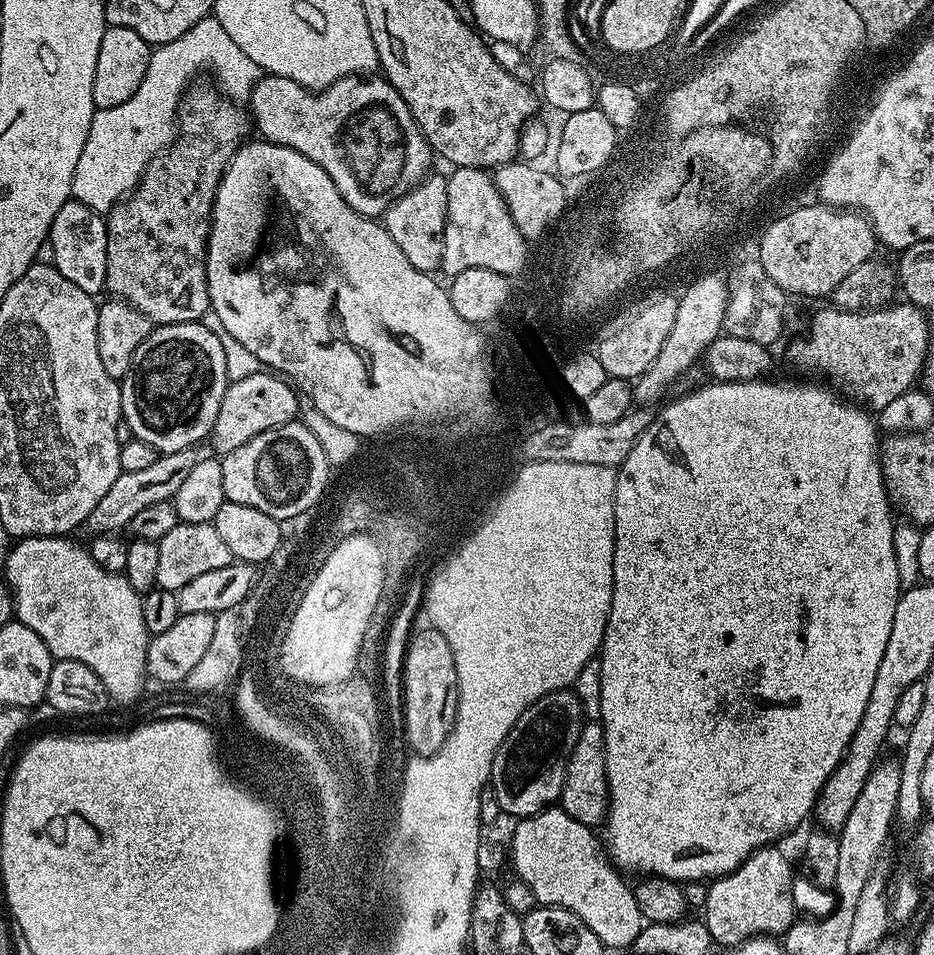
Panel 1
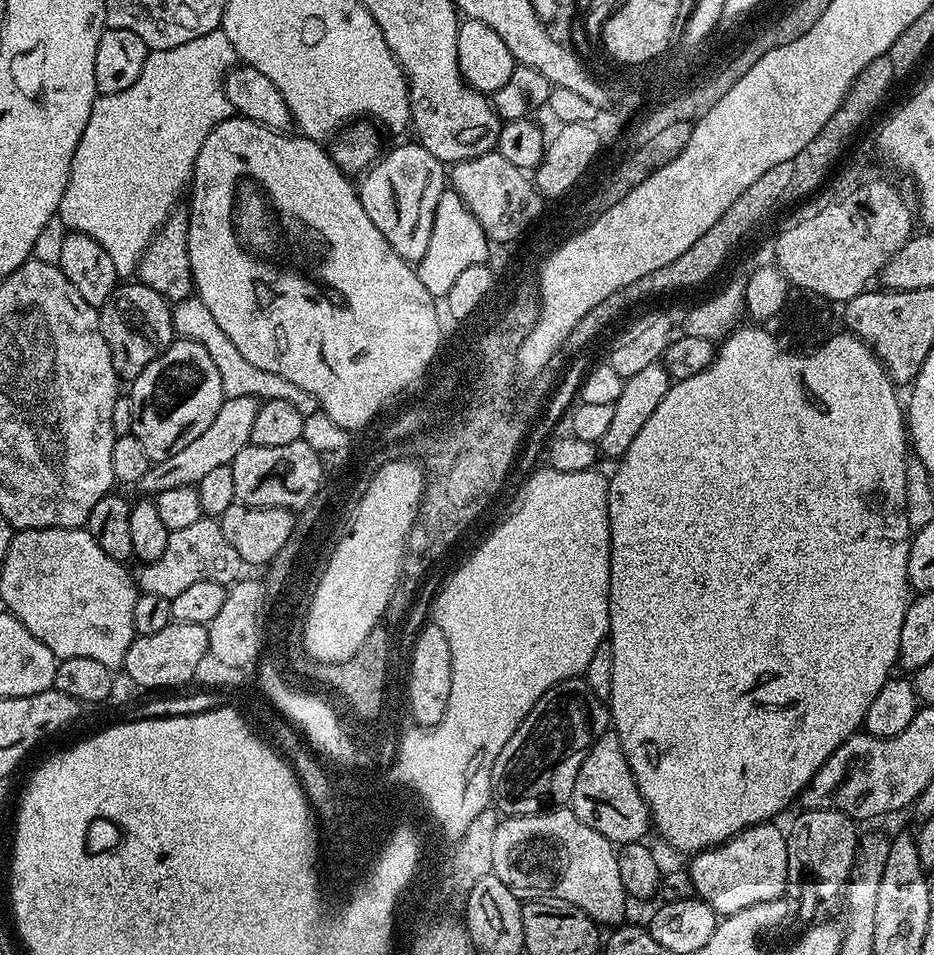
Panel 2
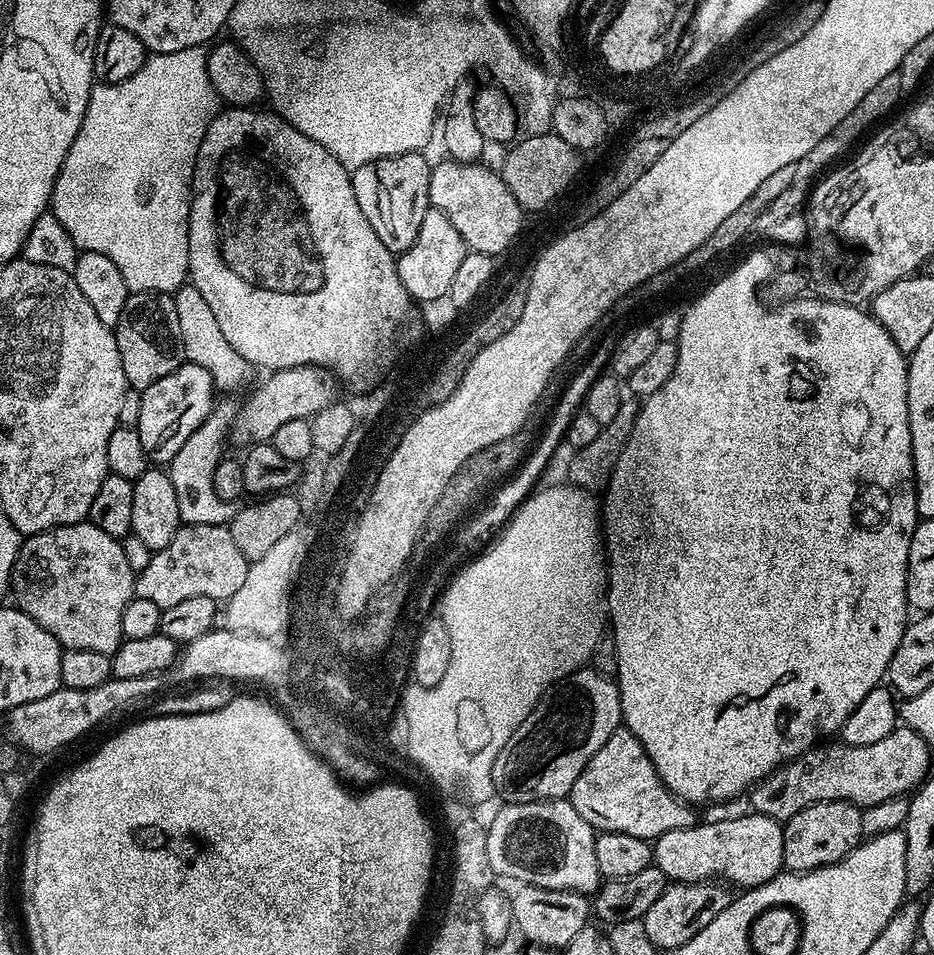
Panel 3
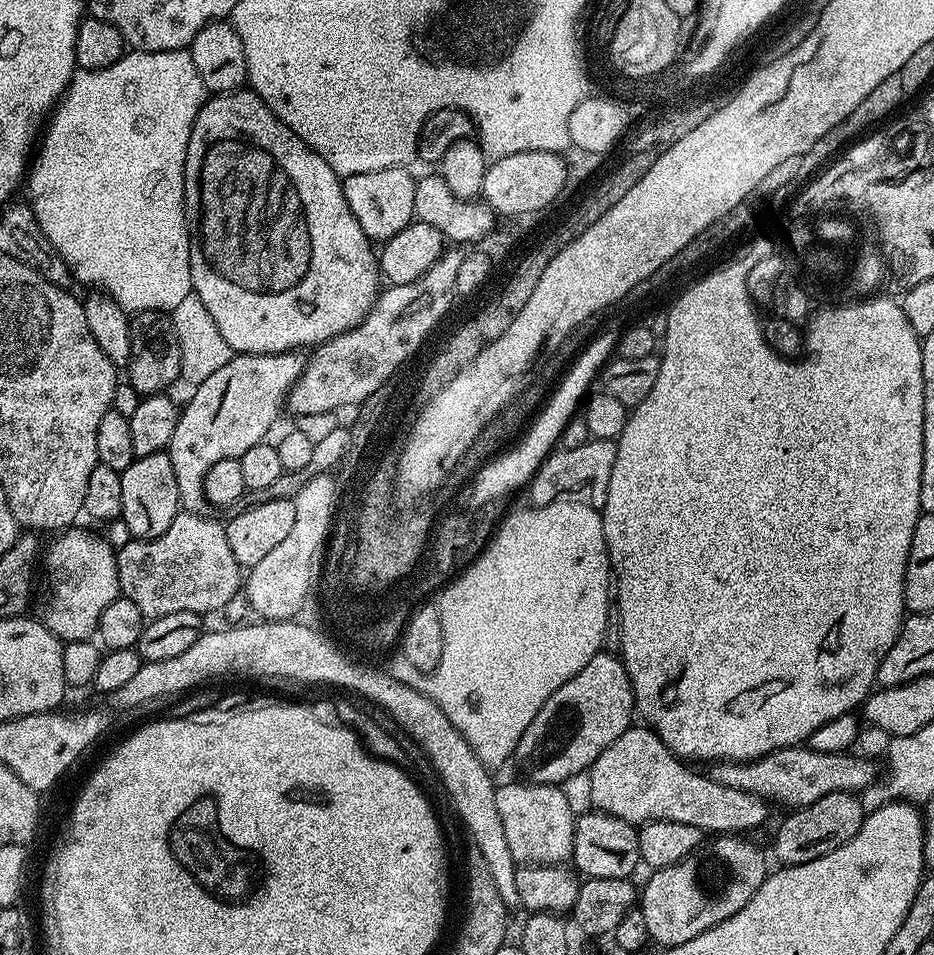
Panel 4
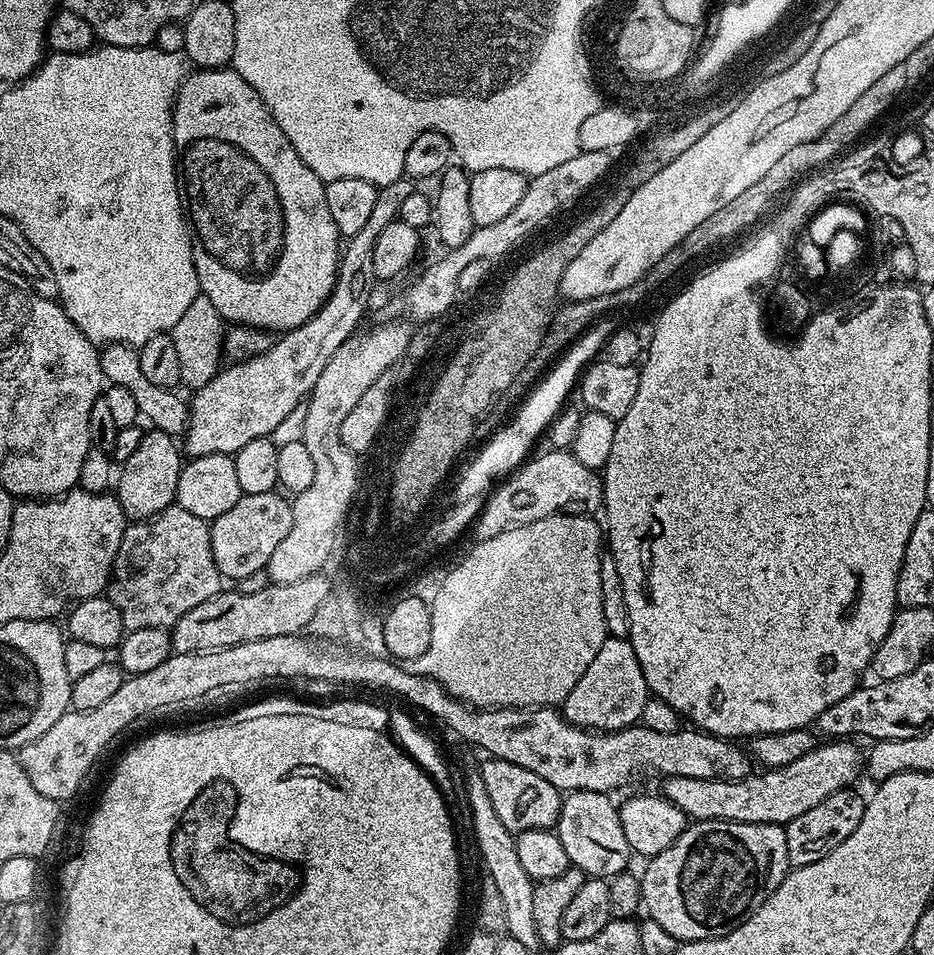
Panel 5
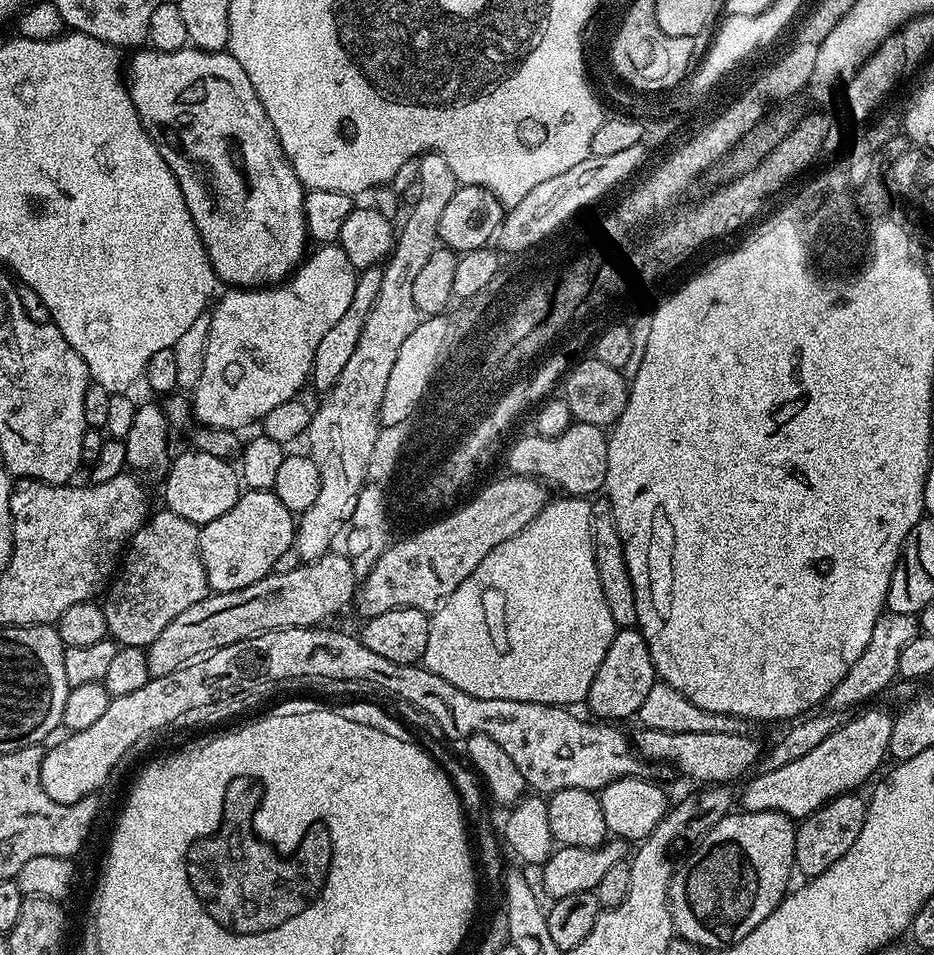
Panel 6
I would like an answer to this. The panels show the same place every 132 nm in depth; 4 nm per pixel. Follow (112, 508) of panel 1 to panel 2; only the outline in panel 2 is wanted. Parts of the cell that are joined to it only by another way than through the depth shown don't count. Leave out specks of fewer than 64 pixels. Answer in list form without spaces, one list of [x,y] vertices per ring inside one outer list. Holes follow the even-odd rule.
[[[257,397],[227,398],[218,410],[214,422],[186,446],[186,450],[178,450],[178,454],[170,454],[170,458],[157,460],[150,470],[146,470],[146,478],[138,485],[144,494],[155,494],[162,490],[174,490],[178,486],[194,486],[209,470],[232,463],[232,459],[243,448],[248,447],[254,430],[254,418],[258,414],[260,404]]]

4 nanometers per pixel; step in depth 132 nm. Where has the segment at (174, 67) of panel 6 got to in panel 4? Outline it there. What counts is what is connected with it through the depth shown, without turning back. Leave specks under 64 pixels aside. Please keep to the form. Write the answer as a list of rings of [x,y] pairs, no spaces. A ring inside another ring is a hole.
[[[251,90],[221,92],[207,97],[190,134],[189,148],[186,150],[186,170],[184,171],[184,206],[188,214],[188,234],[190,236],[190,274],[192,291],[202,298],[210,318],[218,326],[222,338],[230,342],[233,353],[270,354],[303,349],[303,344],[315,346],[325,344],[343,332],[349,332],[368,317],[368,311],[376,303],[382,277],[378,267],[378,256],[373,241],[358,226],[358,220],[346,202],[346,194],[341,177],[330,165],[292,128],[288,128],[264,105],[262,98]]]

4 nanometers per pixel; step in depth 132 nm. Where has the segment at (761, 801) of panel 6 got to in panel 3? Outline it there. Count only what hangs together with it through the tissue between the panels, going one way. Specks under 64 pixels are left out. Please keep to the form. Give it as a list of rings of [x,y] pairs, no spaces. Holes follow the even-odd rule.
[[[623,726],[616,728],[602,750],[586,762],[586,770],[578,774],[570,797],[574,810],[586,818],[597,833],[630,834],[654,842],[670,830],[682,830],[698,822],[697,809],[686,800],[679,800],[662,782],[654,762],[646,754],[642,742]]]

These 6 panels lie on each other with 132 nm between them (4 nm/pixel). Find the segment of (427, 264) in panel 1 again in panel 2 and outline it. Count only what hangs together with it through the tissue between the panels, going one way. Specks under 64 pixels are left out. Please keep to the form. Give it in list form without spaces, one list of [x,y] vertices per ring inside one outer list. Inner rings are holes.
[[[418,142],[400,144],[383,153],[359,177],[358,191],[362,210],[370,214],[370,222],[378,226],[382,238],[404,260],[418,262],[430,246],[430,230],[434,226],[434,210],[438,210],[438,198],[446,190],[446,168],[430,150]]]

